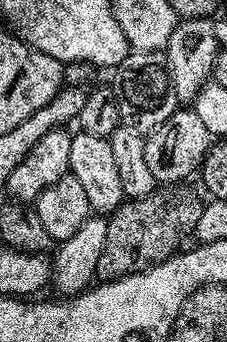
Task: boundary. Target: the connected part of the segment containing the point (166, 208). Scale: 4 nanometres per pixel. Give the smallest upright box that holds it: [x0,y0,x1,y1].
[95,189,204,280]

